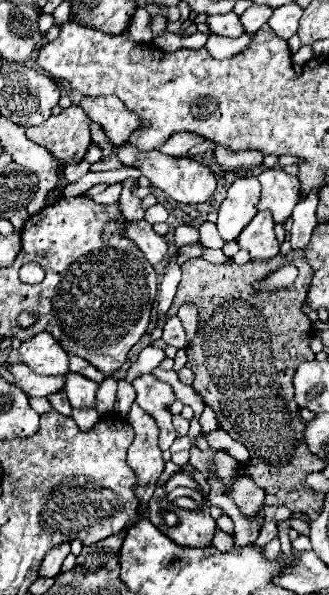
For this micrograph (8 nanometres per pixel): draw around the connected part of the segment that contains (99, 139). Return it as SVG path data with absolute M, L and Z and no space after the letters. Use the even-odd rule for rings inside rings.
M90 122L90 124L92 124L92 126L90 126L90 132L92 132L92 144L98 146L98 148L102 150L102 158L108 160L108 156L112 154L112 142L108 140L108 136L104 134L104 130L102 130L100 124L96 124L96 122Z

